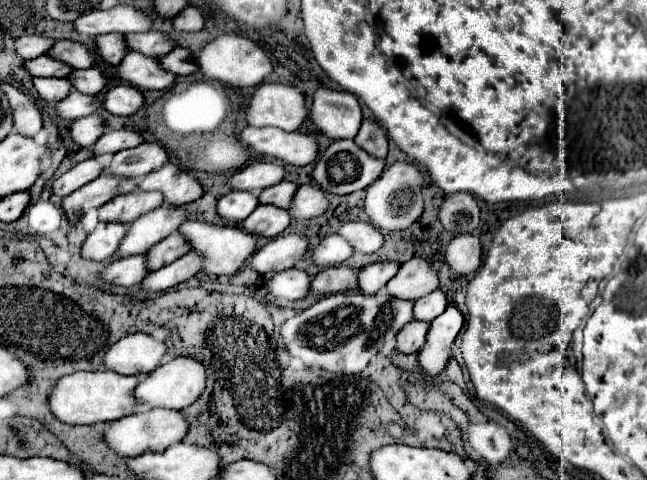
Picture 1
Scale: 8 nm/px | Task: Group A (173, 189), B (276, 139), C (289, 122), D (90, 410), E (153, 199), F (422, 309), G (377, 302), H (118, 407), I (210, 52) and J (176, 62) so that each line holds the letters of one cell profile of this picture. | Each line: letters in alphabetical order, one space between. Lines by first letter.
A
B
C
D H
E
F
G
I
J

